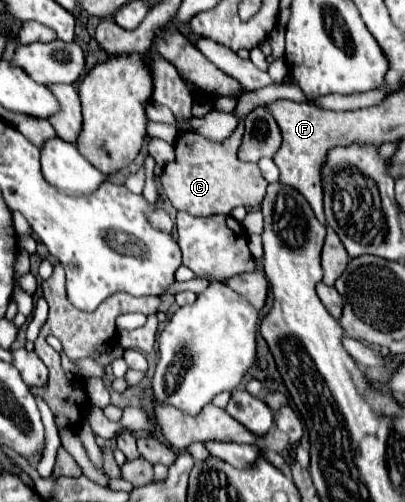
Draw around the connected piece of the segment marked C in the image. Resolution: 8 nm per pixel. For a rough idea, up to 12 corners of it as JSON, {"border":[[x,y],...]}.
{"border":[[243,121],[211,143],[181,131],[161,185],[195,217],[257,209],[267,181],[237,159]]}

